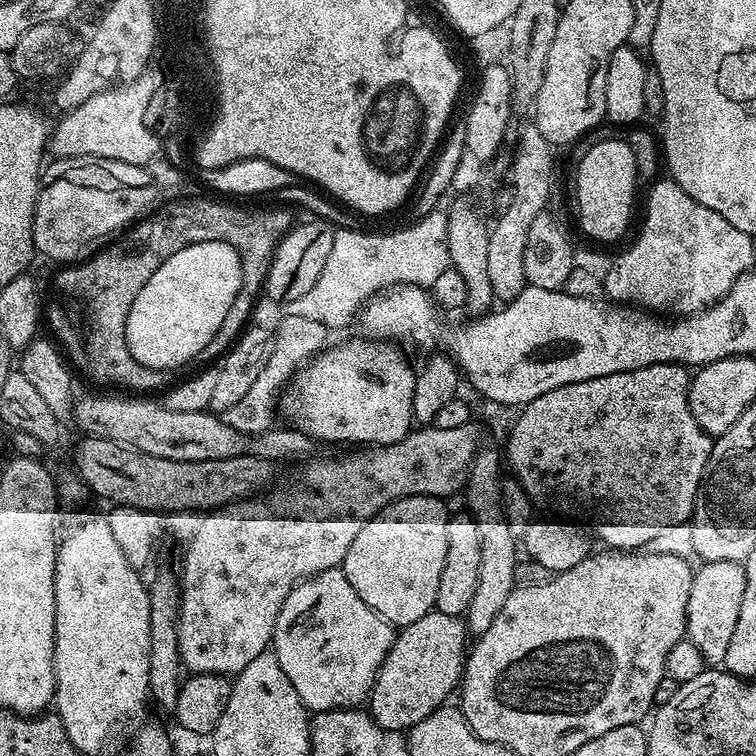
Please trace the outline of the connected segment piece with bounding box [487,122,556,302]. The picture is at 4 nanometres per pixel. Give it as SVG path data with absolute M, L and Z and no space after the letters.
M528 122L520 128L516 136L516 149L512 152L513 192L510 206L496 217L496 225L491 225L488 234L487 268L490 278L490 290L497 301L513 300L528 284L526 274L522 270L522 254L526 254L526 238L530 234L530 226L534 218L538 218L547 209L550 198L550 184L556 175L556 164L552 161L554 146L546 138L542 138L542 130L538 130L535 122Z

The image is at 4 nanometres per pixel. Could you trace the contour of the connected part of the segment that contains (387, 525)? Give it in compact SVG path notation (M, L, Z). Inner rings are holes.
M408 496L404 500L389 504L380 515L372 520L364 521L362 530L358 530L358 538L354 538L354 542L350 542L350 550L346 550L346 558L342 565L342 571L346 574L346 582L350 582L350 586L354 586L354 594L358 594L358 598L362 598L362 602L366 602L366 606L370 606L370 610L374 610L382 618L386 618L393 626L418 622L418 618L422 618L427 612L435 609L438 598L438 582L442 578L442 566L446 566L446 526L450 519L450 512L444 509L444 504L443 499L434 496Z

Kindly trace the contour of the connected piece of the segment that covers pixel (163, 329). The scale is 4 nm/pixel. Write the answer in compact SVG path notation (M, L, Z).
M221 240L214 242L198 242L194 246L186 246L178 250L154 274L150 274L150 282L138 290L138 298L126 313L122 327L126 346L142 366L163 368L165 370L180 370L183 364L192 364L198 350L206 346L214 338L218 326L226 318L230 306L234 306L234 298L238 298L238 290L244 280L244 267L240 261L238 250Z

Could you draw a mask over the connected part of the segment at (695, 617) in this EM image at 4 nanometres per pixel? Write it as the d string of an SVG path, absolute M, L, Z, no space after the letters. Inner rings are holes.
M704 562L692 573L690 602L686 602L686 638L694 642L705 665L723 665L734 626L738 626L738 610L742 610L742 594L746 594L746 574L741 562Z

